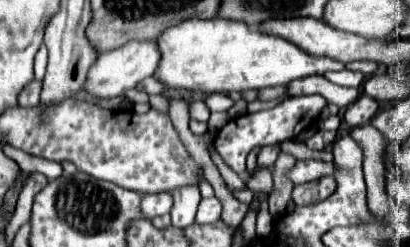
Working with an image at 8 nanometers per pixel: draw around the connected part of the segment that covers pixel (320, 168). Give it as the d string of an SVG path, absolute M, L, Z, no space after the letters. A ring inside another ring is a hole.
M306 160L296 162L296 166L290 170L290 178L294 184L304 184L318 180L322 176L334 176L338 166L334 162L320 162L320 160Z

